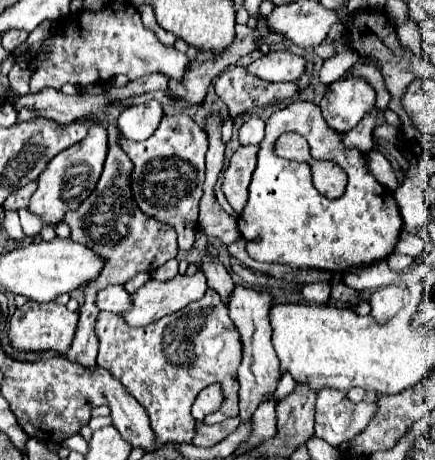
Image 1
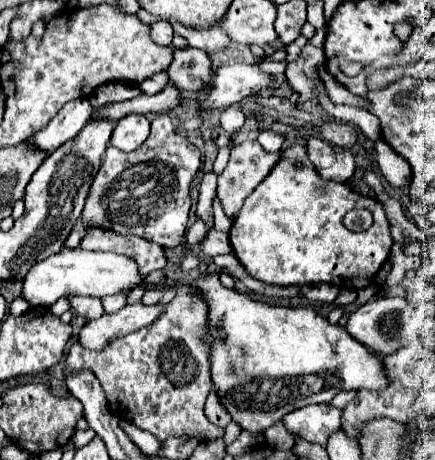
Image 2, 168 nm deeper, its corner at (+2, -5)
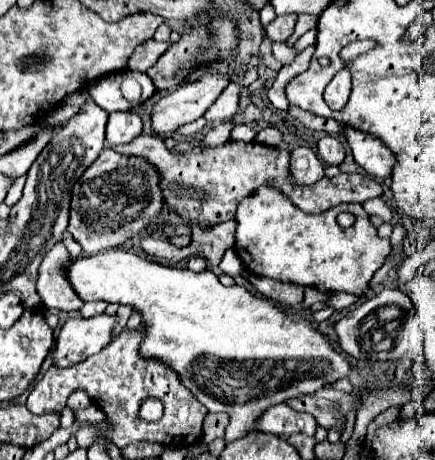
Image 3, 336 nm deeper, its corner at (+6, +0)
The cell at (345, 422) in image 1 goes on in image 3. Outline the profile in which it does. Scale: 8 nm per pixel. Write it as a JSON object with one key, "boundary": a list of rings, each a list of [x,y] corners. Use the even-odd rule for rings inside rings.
{"boundary":[[[286,403],[268,407],[256,421],[254,429],[256,431],[266,431],[266,433],[276,433],[276,435],[294,435],[294,433],[306,433],[314,435],[316,431],[316,421],[312,415],[298,413]]]}

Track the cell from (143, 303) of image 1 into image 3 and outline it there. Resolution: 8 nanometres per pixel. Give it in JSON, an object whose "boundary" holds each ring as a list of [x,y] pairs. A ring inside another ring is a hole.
{"boundary":[[[98,315],[98,317],[78,317],[68,319],[56,341],[52,351],[52,365],[54,367],[70,367],[80,363],[82,359],[102,351],[110,343],[110,333],[116,323],[112,315]]]}

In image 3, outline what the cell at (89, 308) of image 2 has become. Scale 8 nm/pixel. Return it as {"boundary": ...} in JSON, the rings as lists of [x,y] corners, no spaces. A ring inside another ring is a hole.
{"boundary":[[[56,243],[38,267],[38,295],[46,309],[58,311],[78,311],[84,301],[78,299],[70,283],[62,281],[62,255],[68,255],[62,243]]]}

